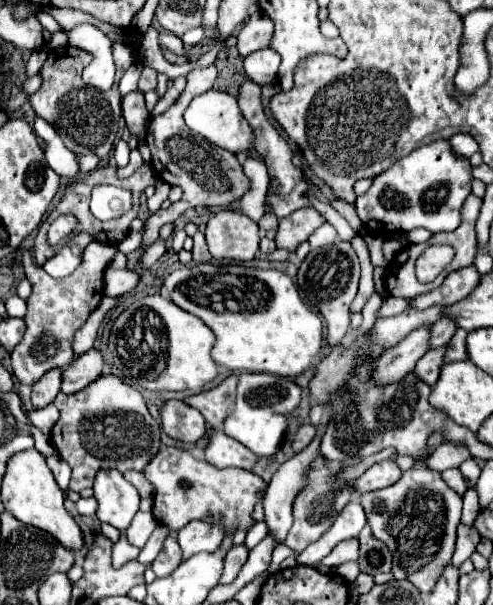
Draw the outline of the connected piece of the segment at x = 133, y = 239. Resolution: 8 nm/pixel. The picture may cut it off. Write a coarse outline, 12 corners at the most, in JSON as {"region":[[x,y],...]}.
{"region":[[129,233],[119,251],[129,255],[141,243],[141,233]]}

